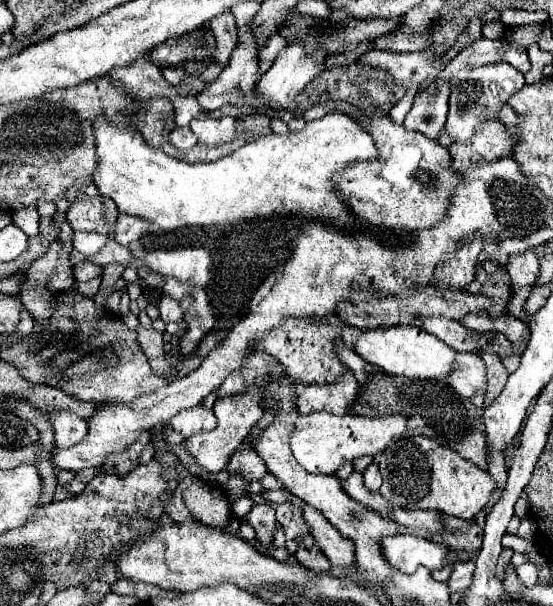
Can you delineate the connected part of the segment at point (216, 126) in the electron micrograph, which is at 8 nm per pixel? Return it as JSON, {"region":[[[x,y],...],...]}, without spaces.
{"region":[[[230,115],[224,117],[196,117],[190,121],[190,129],[196,133],[200,143],[216,147],[232,141],[236,137],[236,119]]]}

